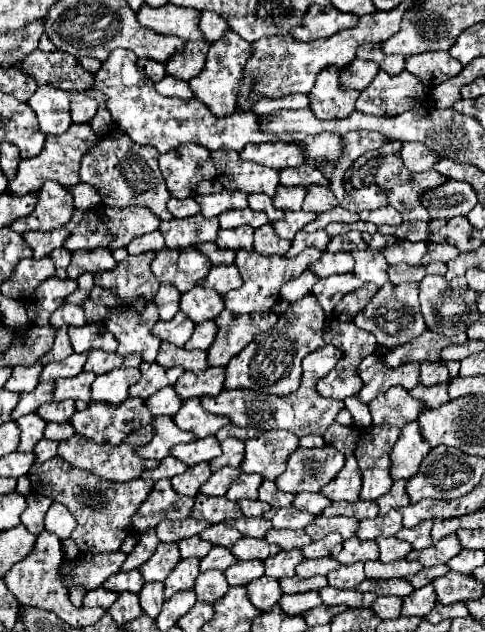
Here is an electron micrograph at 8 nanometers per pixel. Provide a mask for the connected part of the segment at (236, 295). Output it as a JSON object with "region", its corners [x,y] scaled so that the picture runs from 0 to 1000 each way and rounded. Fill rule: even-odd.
{"region":[[[637,391],[616,400],[606,410],[594,410],[594,407],[577,407],[577,403],[565,403],[565,407],[540,407],[536,400],[520,397],[520,400],[507,400],[503,394],[487,400],[487,422],[503,441],[503,451],[495,457],[482,457],[474,464],[466,464],[458,473],[462,473],[462,483],[470,492],[478,495],[520,495],[520,492],[557,492],[561,483],[573,476],[573,457],[590,448],[590,445],[602,445],[606,438],[614,438],[627,426],[635,426],[635,419],[656,413],[656,403],[664,403],[656,394]]]}

